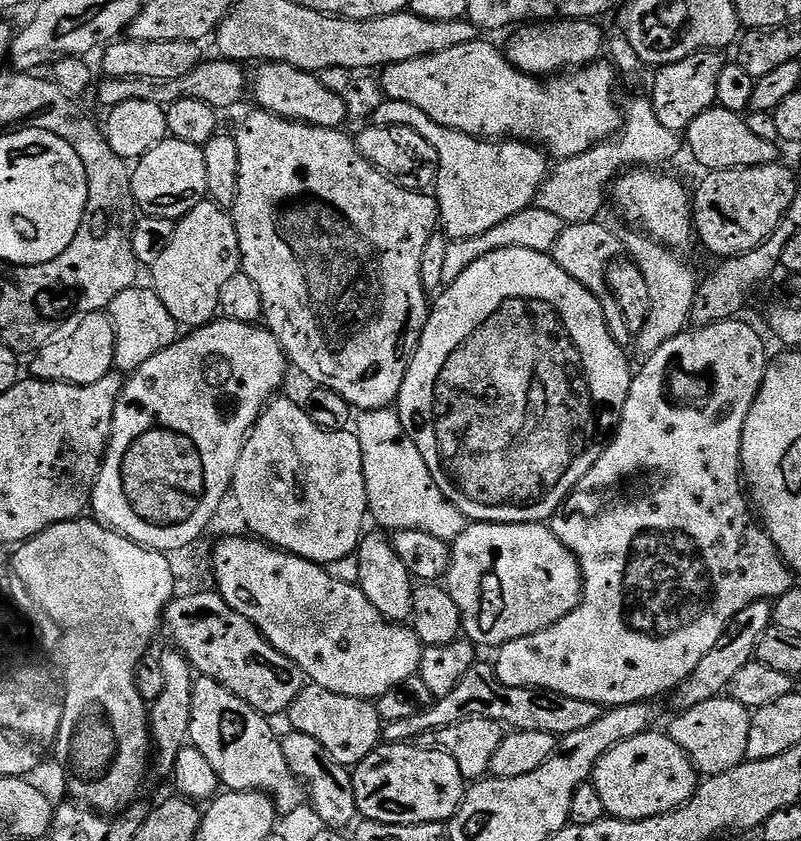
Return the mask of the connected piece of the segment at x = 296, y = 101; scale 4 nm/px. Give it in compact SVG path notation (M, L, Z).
M264 62L254 72L254 92L256 88L256 100L265 112L272 112L276 116L282 116L287 120L299 120L302 124L309 124L315 128L339 128L349 123L346 102L343 96L334 94L334 90L326 90L322 86L319 75L311 72L303 72L289 64L273 64Z

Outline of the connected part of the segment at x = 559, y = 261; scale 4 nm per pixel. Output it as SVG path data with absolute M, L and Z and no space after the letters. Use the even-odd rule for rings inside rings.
M591 222L586 224L569 224L562 230L562 234L558 234L558 242L554 242L550 253L552 261L562 270L566 270L566 274L570 274L570 278L574 278L574 282L578 282L586 290L590 290L590 294L594 294L594 298L602 306L602 314L608 323L610 334L614 338L614 342L618 342L621 346L627 345L630 340L630 333L626 322L622 318L622 310L618 310L618 302L614 302L614 294L610 294L610 290L606 284L606 274L604 267L608 265L609 260L614 255L612 243L617 243L618 236L607 228L601 222Z

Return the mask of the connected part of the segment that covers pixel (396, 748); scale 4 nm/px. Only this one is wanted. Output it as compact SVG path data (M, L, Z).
M412 742L399 744L381 743L361 764L351 769L354 782L354 798L357 813L363 819L390 822L391 824L421 824L434 822L435 824L451 820L458 806L464 801L466 781L458 770L458 762L450 758L450 754L439 750L426 750L416 747Z

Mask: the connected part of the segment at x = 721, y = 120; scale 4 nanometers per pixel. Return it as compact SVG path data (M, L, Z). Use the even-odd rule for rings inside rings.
M719 106L707 108L694 122L690 122L686 133L686 148L708 172L738 170L777 163L781 159L781 145L775 140L758 138L750 131L747 119L739 112L731 112Z

